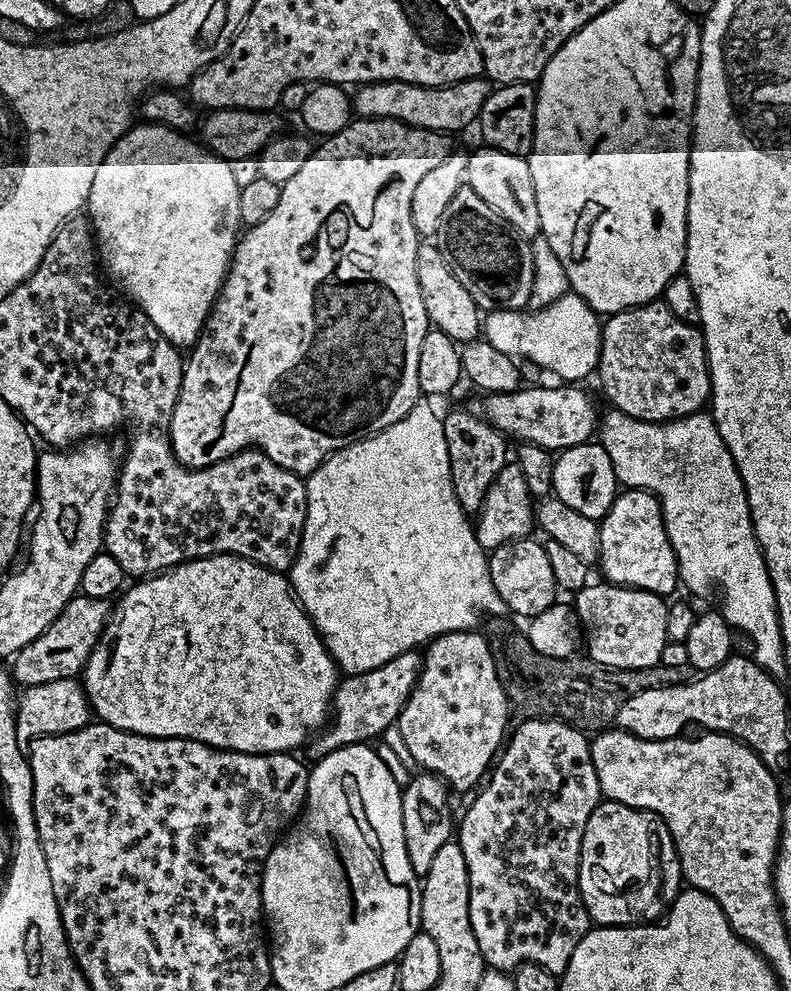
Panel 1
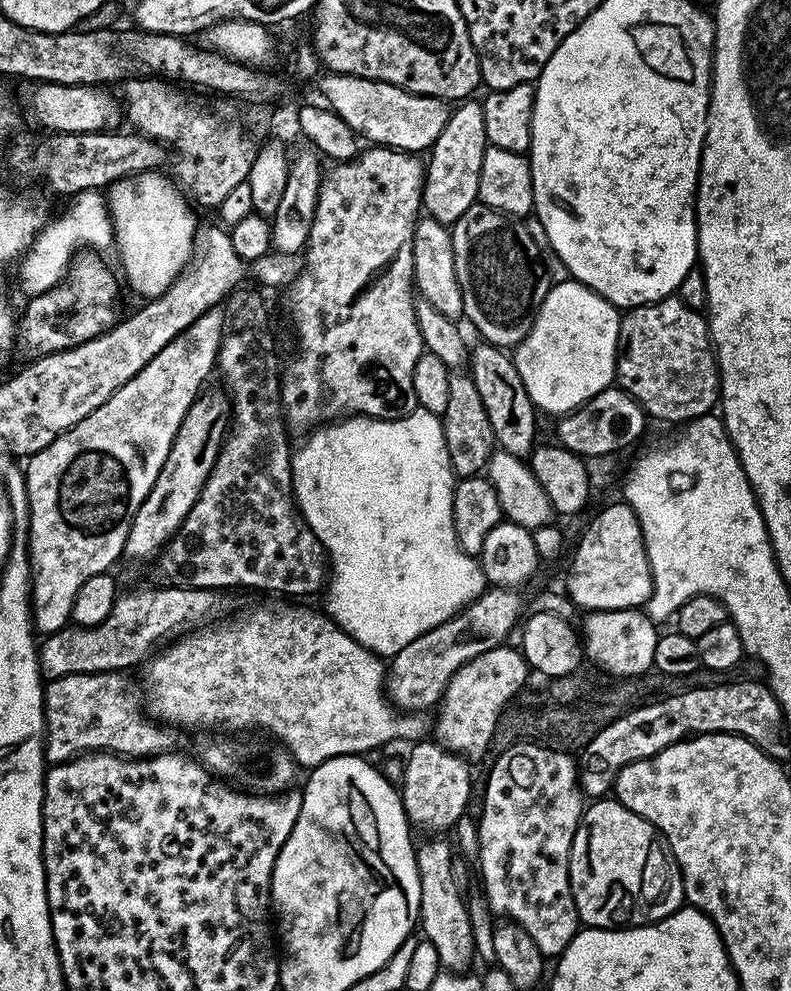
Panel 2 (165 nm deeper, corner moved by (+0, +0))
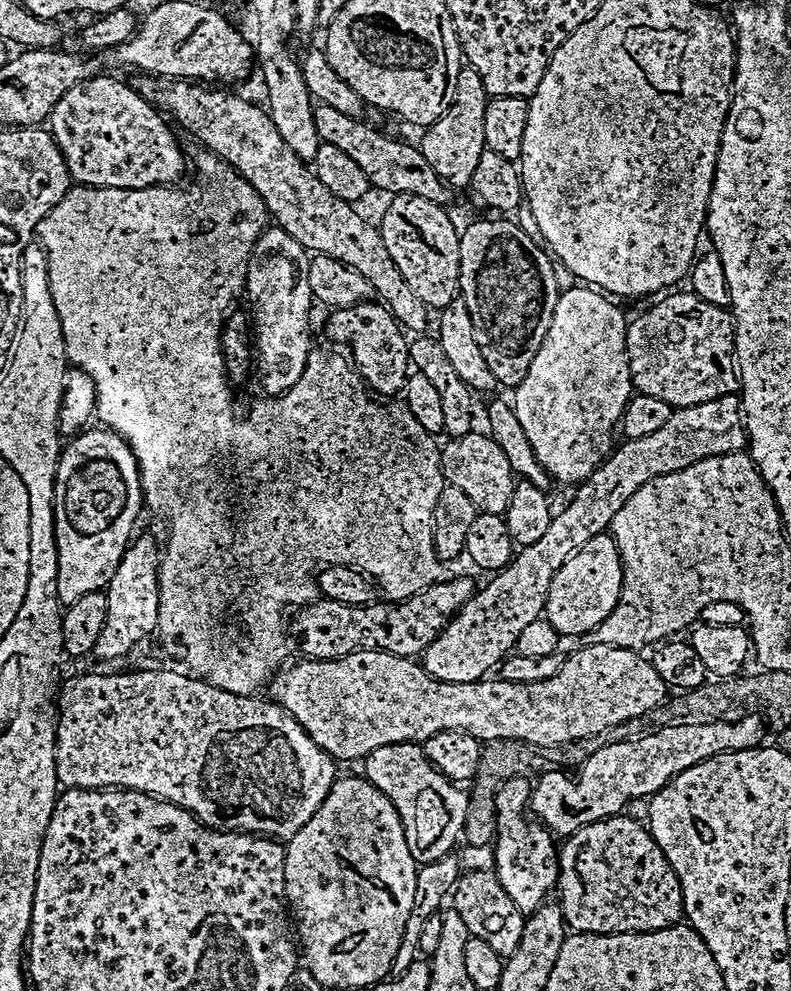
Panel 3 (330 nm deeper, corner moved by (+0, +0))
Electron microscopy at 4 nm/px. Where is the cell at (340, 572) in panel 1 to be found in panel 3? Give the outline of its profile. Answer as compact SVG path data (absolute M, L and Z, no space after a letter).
M223 167L210 169L204 184L192 184L189 188L166 184L155 184L153 188L73 186L41 221L38 240L48 254L52 296L63 324L68 359L95 382L95 419L103 427L119 433L132 447L140 468L143 503L147 507L149 504L156 512L168 515L168 541L163 541L160 558L158 636L164 639L169 654L181 660L185 664L181 665L191 675L234 694L256 694L285 663L288 644L284 641L284 608L291 604L311 604L317 595L316 564L349 565L371 577L378 588L380 583L381 590L388 595L385 597L392 602L410 598L441 579L442 561L434 550L432 519L438 494L442 494L446 481L444 471L440 469L440 448L432 441L435 440L433 433L423 428L416 415L403 403L392 404L396 402L381 402L374 398L349 357L339 356L328 348L313 347L302 378L290 390L281 396L265 395L259 398L249 406L245 420L236 420L236 400L228 393L230 381L224 366L224 351L220 348L220 334L224 330L228 304L234 303L239 296L241 298L245 291L248 259L251 258L256 239L266 227L269 215L262 198L251 184L231 167Z

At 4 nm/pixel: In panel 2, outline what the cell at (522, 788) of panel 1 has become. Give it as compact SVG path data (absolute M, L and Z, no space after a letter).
M535 742L516 744L495 759L488 772L480 829L476 832L480 839L480 880L484 883L484 896L500 918L521 924L526 934L538 942L545 957L556 958L576 937L580 924L568 877L568 855L586 807L585 801L580 801L582 788L578 783L578 764L569 753L557 752Z

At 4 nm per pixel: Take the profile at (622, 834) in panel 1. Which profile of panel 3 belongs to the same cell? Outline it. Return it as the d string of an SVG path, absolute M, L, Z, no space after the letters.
M628 814L619 816L608 816L605 820L590 822L582 826L571 836L563 841L559 849L560 857L560 879L558 881L558 903L564 912L564 923L572 932L657 932L660 928L670 928L673 924L681 923L684 916L684 899L680 889L680 880L676 877L675 870L672 869L672 863L666 859L664 852L656 844L656 839L652 837L651 832L643 823L631 820Z

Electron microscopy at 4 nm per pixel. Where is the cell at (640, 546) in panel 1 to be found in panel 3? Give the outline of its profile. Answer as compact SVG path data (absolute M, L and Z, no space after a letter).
M599 532L586 546L582 546L554 574L554 582L550 582L550 594L548 601L544 603L543 615L548 620L550 626L556 630L561 637L580 636L583 632L595 633L603 622L614 610L614 606L620 597L620 591L624 585L624 562L622 559L621 545L617 544L615 536L608 532Z

